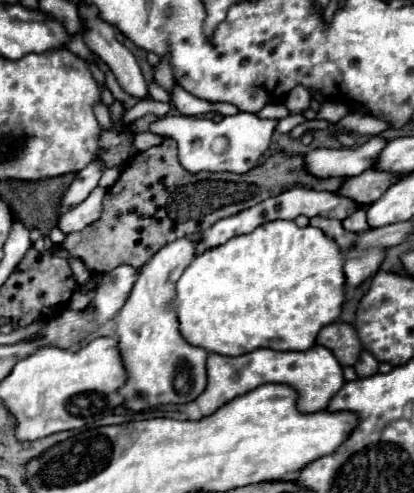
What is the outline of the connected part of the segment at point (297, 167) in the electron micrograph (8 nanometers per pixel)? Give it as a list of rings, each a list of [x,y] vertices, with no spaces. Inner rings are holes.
[[[166,138],[162,144],[152,146],[150,150],[142,152],[136,160],[132,160],[126,170],[120,174],[118,182],[108,188],[106,196],[104,196],[104,212],[102,218],[96,220],[94,224],[86,226],[80,232],[68,234],[64,246],[78,258],[84,260],[84,264],[94,270],[94,272],[110,272],[122,264],[130,264],[132,268],[140,268],[144,266],[164,244],[182,238],[182,236],[190,236],[196,232],[202,232],[210,226],[214,226],[220,218],[230,218],[236,216],[238,212],[252,208],[254,204],[260,204],[262,200],[270,198],[270,196],[278,196],[294,186],[306,186],[306,188],[314,188],[314,190],[332,190],[336,192],[342,182],[346,180],[346,176],[332,176],[332,178],[316,178],[306,170],[306,162],[304,162],[304,154],[288,154],[288,152],[276,152],[274,156],[270,156],[264,164],[244,172],[244,174],[234,174],[234,172],[198,172],[192,174],[188,170],[184,170],[178,162],[178,150],[174,140]]]

